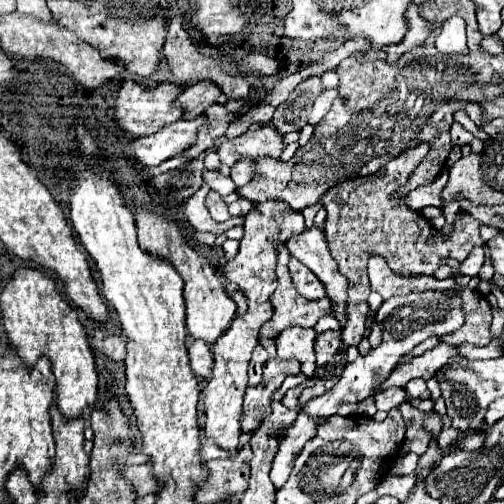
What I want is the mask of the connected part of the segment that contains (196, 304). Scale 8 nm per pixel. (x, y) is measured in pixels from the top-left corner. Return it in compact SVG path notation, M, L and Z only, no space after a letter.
M140 208L136 214L136 228L138 228L138 244L142 250L146 250L150 256L170 260L170 264L178 270L178 274L184 280L184 300L186 300L186 328L188 334L194 340L204 340L208 346L212 346L228 328L236 314L234 300L224 292L224 280L214 272L210 262L194 252L184 236L178 224L156 216L154 212L148 212L146 208Z

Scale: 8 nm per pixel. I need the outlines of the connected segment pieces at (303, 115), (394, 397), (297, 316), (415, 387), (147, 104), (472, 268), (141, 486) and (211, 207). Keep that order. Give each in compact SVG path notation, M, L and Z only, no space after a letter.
M308 78L304 80L286 102L282 102L272 118L272 124L280 134L288 132L300 132L310 116L314 100L320 96L320 78Z
M388 388L384 392L378 392L374 396L374 400L376 400L376 408L378 410L390 412L392 408L396 408L398 404L404 402L404 390L402 388Z
M280 246L278 248L278 264L280 264L278 288L272 296L274 316L270 318L268 324L262 326L260 330L262 338L276 338L284 328L290 328L290 326L312 328L324 314L330 312L330 302L326 298L310 302L296 292L296 286L288 272L288 260L290 260L290 252L286 250L286 246Z
M416 378L416 380L410 380L406 384L406 392L412 396L412 398L420 398L420 400L426 400L430 398L430 392L426 388L426 382L422 378Z
M124 80L118 94L116 94L116 104L114 104L114 120L118 126L128 132L130 136L150 136L158 132L162 126L168 126L176 120L182 118L182 108L174 106L174 98L182 92L182 86L176 84L160 84L156 88L144 88L132 80Z
M474 248L474 252L470 252L470 256L460 264L460 274L464 276L478 276L480 266L484 264L484 250L482 248Z
M148 464L140 466L120 466L120 474L134 486L136 496L146 496L158 492L158 482L150 472Z
M208 192L208 196L206 196L206 208L208 208L208 212L212 214L212 218L216 220L216 222L226 222L230 216L228 216L228 206L226 206L226 202L222 200L222 196L220 194L216 194L216 192Z

